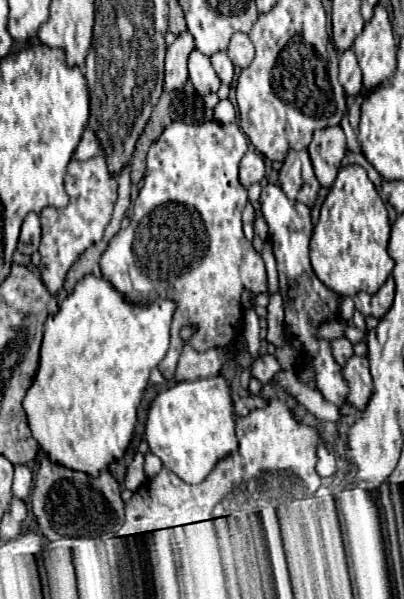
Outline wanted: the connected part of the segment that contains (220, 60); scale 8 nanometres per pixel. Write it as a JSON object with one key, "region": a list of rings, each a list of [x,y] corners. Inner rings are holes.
{"region":[[[216,52],[216,54],[210,56],[210,60],[212,60],[212,66],[214,66],[220,82],[222,84],[230,84],[232,76],[234,76],[234,66],[232,66],[228,54],[226,52]]]}

